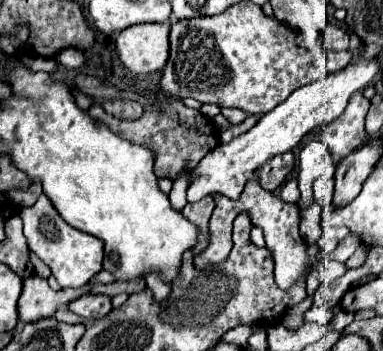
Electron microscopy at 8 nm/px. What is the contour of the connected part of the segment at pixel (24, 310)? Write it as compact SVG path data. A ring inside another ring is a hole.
M100 271L90 283L78 289L60 289L54 291L46 279L32 275L24 281L24 289L18 301L18 315L24 323L34 323L36 319L46 319L56 313L60 305L68 305L70 301L86 295L94 283L114 283L116 279L108 271Z

